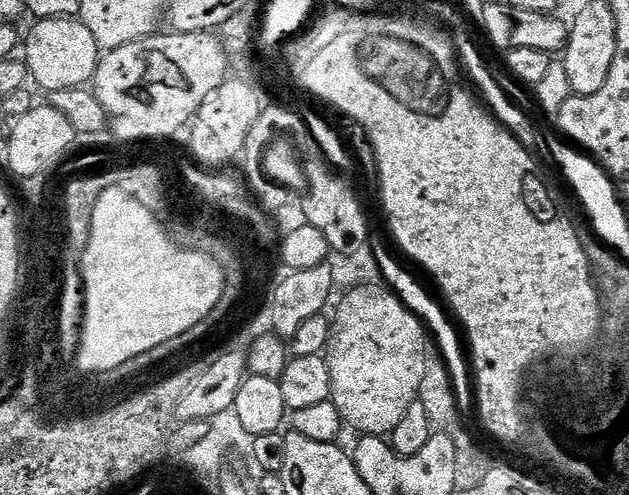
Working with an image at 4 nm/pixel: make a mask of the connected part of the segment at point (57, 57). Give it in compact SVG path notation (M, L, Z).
M50 17L44 20L37 20L35 22L36 26L33 27L32 30L29 31L28 37L26 33L26 40L23 42L22 45L22 53L24 49L24 54L22 54L22 60L25 65L28 67L28 75L29 78L33 82L36 81L38 84L41 85L42 88L45 89L45 94L51 95L54 91L66 91L70 87L84 87L91 82L93 75L96 73L96 68L98 67L98 63L100 62L100 58L102 56L102 50L98 42L94 39L94 35L90 35L90 27L86 27L79 19L73 19L71 17Z

